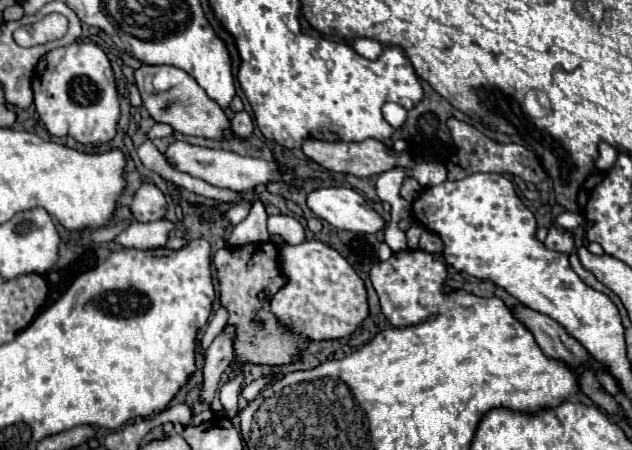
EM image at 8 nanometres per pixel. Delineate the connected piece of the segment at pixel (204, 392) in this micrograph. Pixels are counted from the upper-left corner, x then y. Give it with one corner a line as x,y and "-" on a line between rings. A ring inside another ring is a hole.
227,329
227,333
221,333
215,337
215,341
211,343
207,357
205,357
205,369
203,369
203,387
201,387
201,403
211,403
219,383
221,383
221,375
223,371
227,371
229,363
233,361
233,349
231,349
231,331

